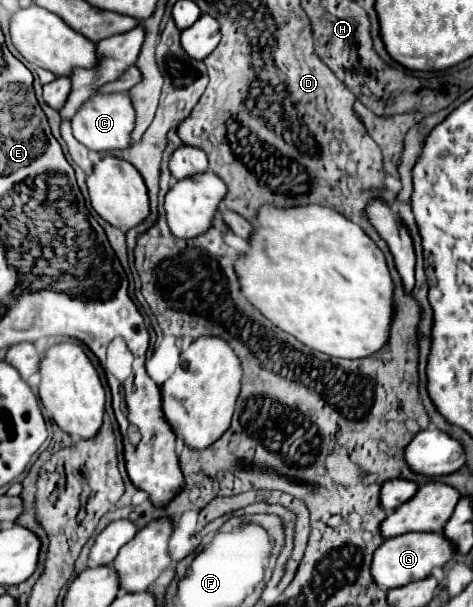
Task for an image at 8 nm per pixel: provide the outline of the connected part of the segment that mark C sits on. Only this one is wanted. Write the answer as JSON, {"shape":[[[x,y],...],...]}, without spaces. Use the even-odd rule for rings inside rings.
{"shape":[[[95,93],[71,119],[73,137],[91,151],[113,151],[129,147],[129,133],[133,131],[135,111],[127,93]]]}

